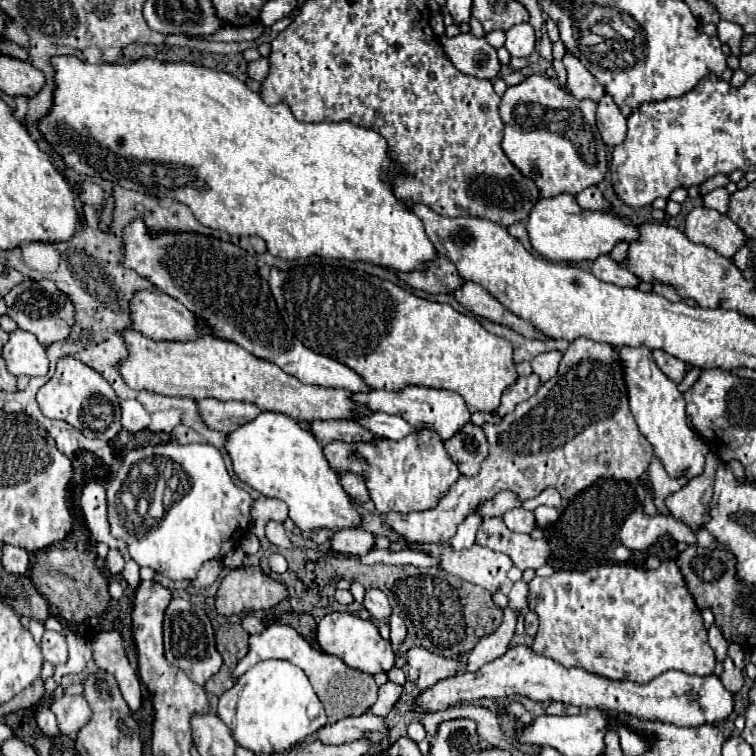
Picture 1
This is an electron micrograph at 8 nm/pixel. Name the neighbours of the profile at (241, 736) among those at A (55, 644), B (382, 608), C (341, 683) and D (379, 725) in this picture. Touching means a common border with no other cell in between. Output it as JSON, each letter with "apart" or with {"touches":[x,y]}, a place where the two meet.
{"A":"apart","B":"apart","C":{"touches":[301,670]},"D":{"touches":[320,728]}}

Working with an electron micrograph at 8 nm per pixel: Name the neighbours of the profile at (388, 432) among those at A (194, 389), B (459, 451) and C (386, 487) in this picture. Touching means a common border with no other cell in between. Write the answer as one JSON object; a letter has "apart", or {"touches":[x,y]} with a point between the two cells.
{"A":{"touches":[365,415]},"B":"apart","C":{"touches":[400,438]}}

